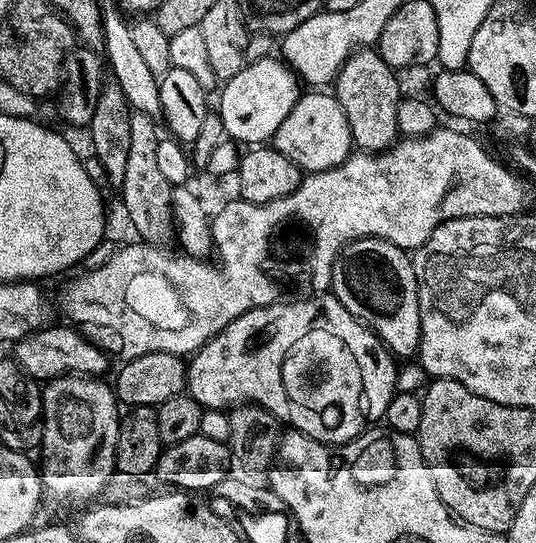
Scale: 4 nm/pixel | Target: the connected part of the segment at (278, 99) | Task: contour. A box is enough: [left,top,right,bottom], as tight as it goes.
[218,55,302,147]

